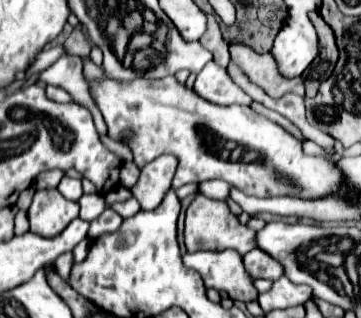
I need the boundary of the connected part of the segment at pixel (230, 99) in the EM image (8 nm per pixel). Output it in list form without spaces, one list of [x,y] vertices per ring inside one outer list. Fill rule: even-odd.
[[[209,62],[197,76],[193,90],[205,98],[207,102],[219,104],[219,106],[231,106],[231,104],[251,104],[251,98],[239,90],[239,86],[231,80],[225,68],[217,66],[215,62]]]

